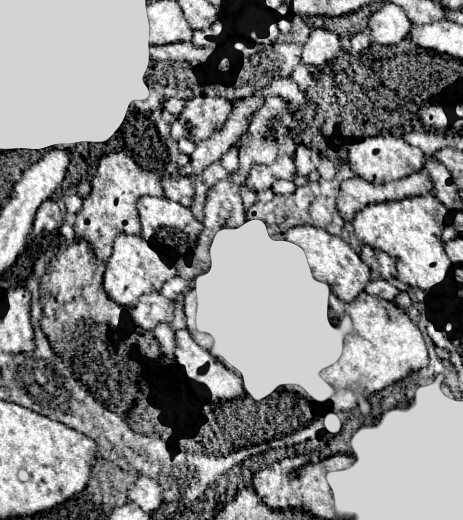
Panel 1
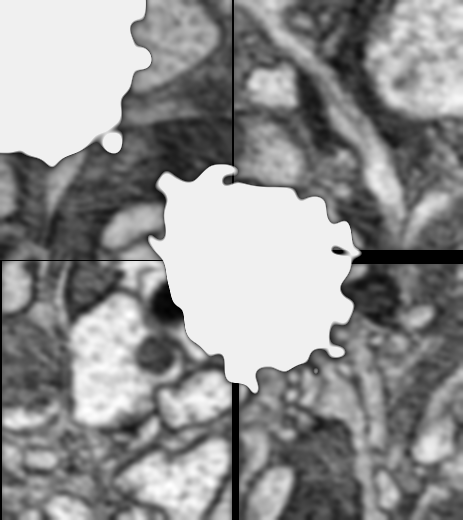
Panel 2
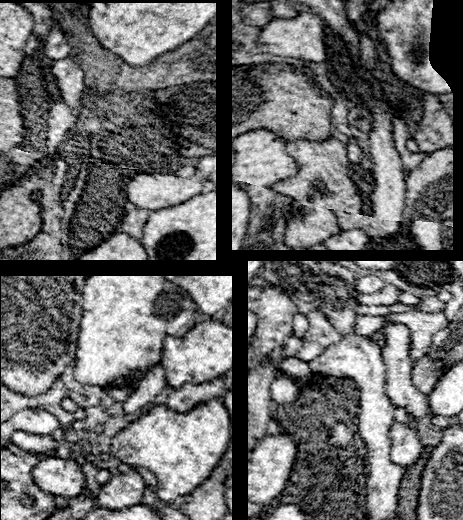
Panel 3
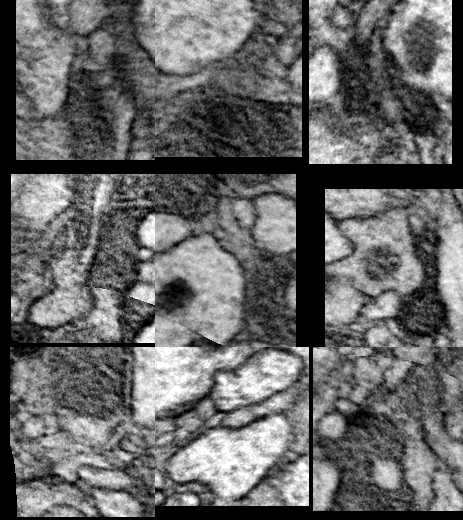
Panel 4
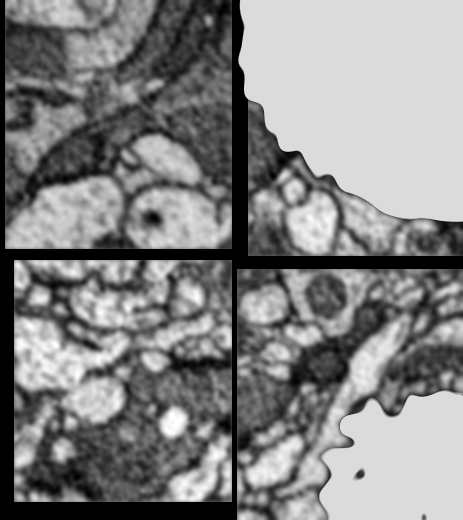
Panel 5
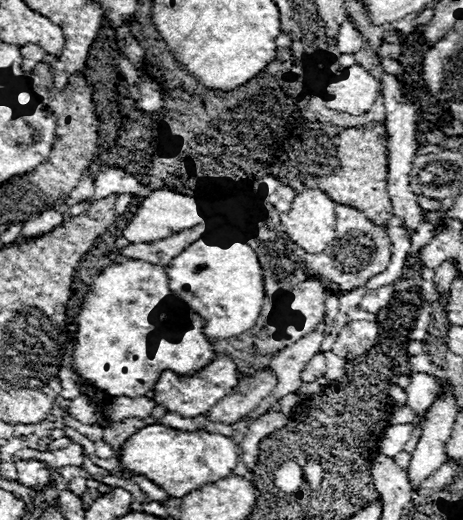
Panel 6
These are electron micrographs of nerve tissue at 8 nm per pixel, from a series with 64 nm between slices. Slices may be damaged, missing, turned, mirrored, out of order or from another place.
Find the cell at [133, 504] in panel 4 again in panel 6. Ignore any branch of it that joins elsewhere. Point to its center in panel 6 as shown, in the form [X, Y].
[32, 474]

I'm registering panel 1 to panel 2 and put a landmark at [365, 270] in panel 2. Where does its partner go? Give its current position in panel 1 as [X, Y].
[121, 155]

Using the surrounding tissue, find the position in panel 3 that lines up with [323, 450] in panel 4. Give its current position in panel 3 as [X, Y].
[277, 426]

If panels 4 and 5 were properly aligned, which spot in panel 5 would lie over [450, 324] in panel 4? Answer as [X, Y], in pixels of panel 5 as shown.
[341, 388]

